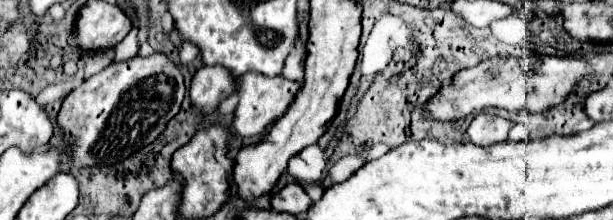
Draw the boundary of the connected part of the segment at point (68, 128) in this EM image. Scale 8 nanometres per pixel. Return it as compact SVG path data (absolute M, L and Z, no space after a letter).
M162 53L112 63L86 79L62 103L58 127L70 145L74 167L116 165L138 149L154 143L168 121L180 111L186 87L180 69Z

